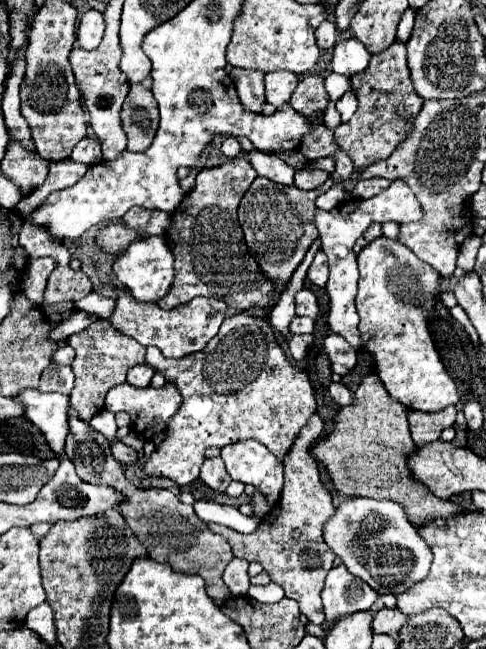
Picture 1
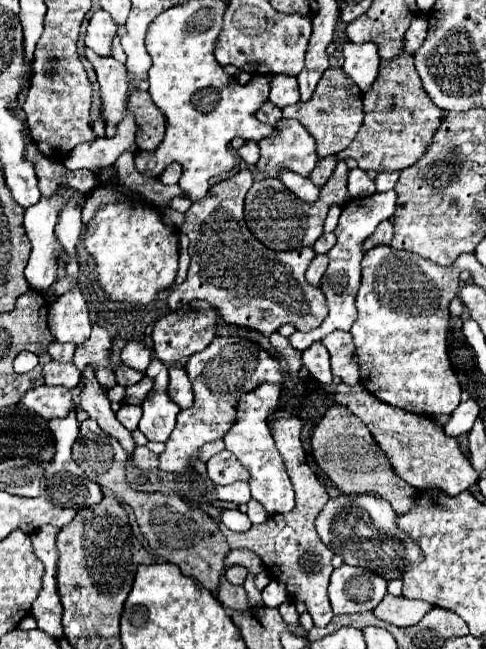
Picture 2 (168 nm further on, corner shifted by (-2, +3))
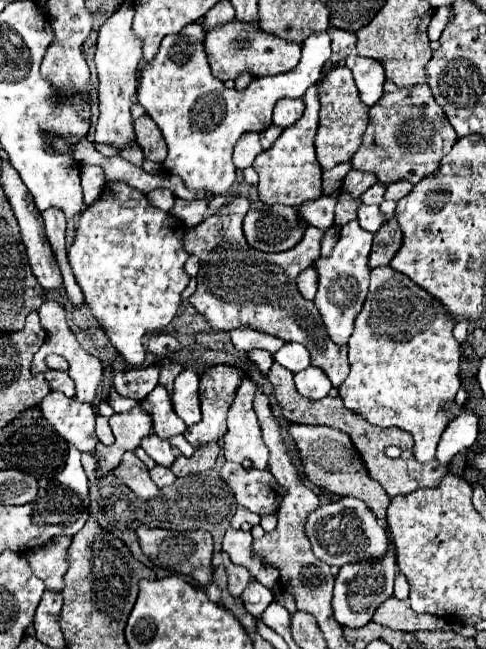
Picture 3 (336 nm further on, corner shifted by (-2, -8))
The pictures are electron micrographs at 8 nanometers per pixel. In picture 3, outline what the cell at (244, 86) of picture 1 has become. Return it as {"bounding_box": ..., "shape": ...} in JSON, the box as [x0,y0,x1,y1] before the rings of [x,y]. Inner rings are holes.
{"bounding_box":[261,125,281,149],"shape":[[[271,125],[271,127],[267,127],[265,131],[261,131],[261,145],[263,145],[263,149],[269,149],[271,147],[271,143],[275,143],[277,141],[277,137],[281,135],[281,127],[277,127],[277,125]]]}

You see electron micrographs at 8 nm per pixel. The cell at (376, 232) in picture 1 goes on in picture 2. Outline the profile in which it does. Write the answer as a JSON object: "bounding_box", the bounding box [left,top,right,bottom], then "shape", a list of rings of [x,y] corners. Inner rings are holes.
{"bounding_box":[363,220,393,252],"shape":[[[385,220],[385,222],[381,222],[381,224],[375,228],[375,232],[363,242],[363,250],[367,252],[367,250],[371,250],[371,248],[377,246],[377,244],[391,244],[391,238],[393,238],[393,224],[391,224],[389,220]]]}

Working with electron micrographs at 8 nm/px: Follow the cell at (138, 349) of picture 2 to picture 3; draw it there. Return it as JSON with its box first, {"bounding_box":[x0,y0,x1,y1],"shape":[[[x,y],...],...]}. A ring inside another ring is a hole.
{"bounding_box":[67,183,189,367],"shape":[[[107,183],[99,199],[87,205],[77,221],[75,239],[67,251],[69,265],[91,315],[97,319],[125,361],[135,367],[143,365],[145,361],[145,349],[141,343],[143,335],[149,331],[161,331],[165,325],[169,325],[181,305],[181,293],[189,283],[189,275],[183,269],[189,257],[183,247],[185,231],[187,227],[175,215],[153,207],[143,191],[137,191],[127,183]]]}

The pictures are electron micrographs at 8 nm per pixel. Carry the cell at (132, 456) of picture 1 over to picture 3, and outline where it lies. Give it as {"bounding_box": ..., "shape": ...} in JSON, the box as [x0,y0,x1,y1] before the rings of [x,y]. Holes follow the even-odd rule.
{"bounding_box":[151,465,177,487],"shape":[[[155,465],[155,467],[151,469],[151,479],[153,479],[159,487],[167,487],[167,485],[173,485],[177,477],[173,475],[171,469],[161,467],[161,465]]]}

